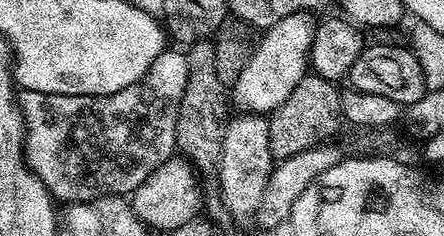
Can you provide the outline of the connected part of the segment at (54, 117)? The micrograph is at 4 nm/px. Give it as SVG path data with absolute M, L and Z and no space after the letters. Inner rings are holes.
M173 48L163 50L160 56L156 56L152 68L148 68L148 72L143 78L136 84L128 84L128 88L124 88L120 92L101 94L100 96L68 96L67 94L49 94L48 92L32 92L31 90L21 91L20 109L22 111L22 124L26 128L26 137L24 139L26 165L46 185L47 190L50 191L51 198L62 204L73 204L76 202L92 202L107 196L133 195L137 187L144 184L148 176L152 175L152 172L156 172L165 161L172 157L176 150L178 109L184 96L184 84L188 84L186 55L181 49L178 50L173 50Z

